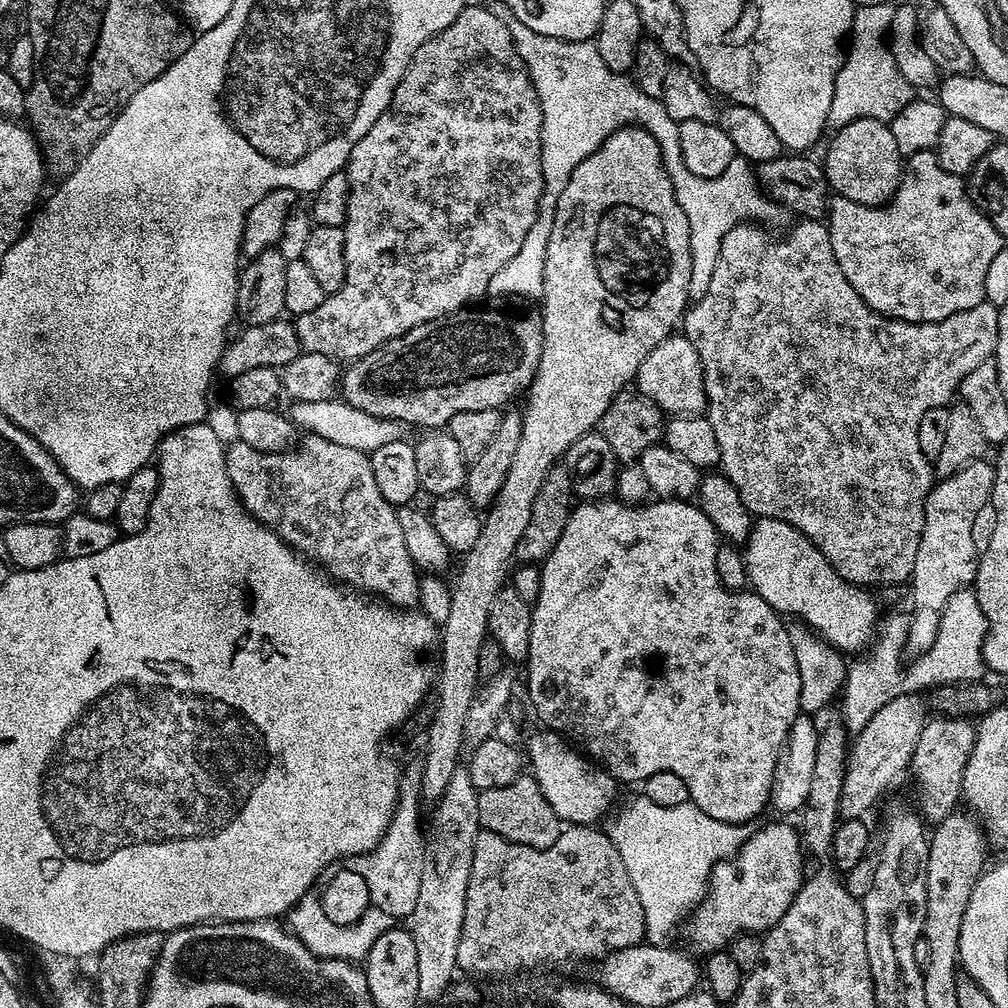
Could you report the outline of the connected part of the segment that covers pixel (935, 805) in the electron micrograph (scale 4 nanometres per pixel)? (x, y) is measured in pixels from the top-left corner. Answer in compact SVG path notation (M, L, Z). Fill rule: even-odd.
M929 719L925 723L910 765L911 775L916 775L916 780L920 783L919 815L932 826L957 811L962 800L962 778L966 774L966 762L976 741L976 724L971 719L943 719Z

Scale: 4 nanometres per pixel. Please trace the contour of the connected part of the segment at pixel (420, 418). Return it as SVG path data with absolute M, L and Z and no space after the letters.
M496 298L488 303L492 304L465 306L448 316L422 322L406 334L387 340L360 360L351 361L342 372L342 398L358 410L374 414L374 418L424 428L420 430L440 430L454 414L462 414L462 410L503 409L515 396L523 397L542 358L544 317L541 309L532 305L535 303L524 298Z

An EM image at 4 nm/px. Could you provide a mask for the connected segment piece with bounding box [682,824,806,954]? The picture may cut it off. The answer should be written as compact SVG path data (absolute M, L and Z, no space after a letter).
M768 824L753 831L735 856L713 866L707 893L682 928L692 943L691 951L711 954L727 949L739 936L763 934L773 928L804 885L804 851L797 829L795 832L788 824Z

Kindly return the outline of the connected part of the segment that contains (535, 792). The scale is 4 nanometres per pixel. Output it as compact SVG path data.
M521 774L517 780L510 782L510 786L483 789L478 798L478 818L481 829L522 846L549 848L557 842L562 831L561 818L546 800L542 787L532 774Z

